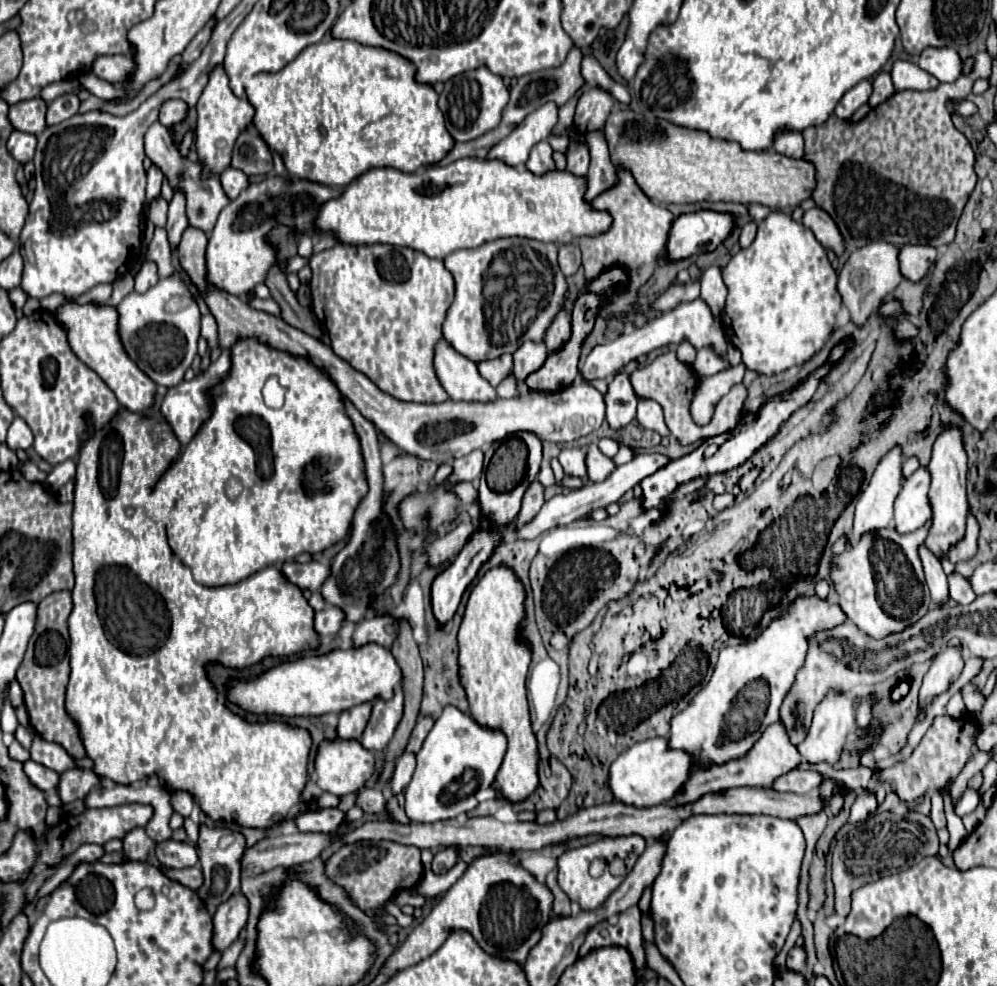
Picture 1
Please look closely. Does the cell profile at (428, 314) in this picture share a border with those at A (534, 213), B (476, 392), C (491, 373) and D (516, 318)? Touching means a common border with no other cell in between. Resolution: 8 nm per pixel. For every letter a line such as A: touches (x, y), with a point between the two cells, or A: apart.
A: touches (394, 245)
B: touches (436, 372)
C: apart
D: touches (453, 295)

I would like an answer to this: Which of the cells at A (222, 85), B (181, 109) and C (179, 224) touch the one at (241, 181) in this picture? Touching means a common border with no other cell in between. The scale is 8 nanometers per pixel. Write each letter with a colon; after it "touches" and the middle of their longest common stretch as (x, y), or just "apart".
A: touches (222, 171)
B: apart
C: apart

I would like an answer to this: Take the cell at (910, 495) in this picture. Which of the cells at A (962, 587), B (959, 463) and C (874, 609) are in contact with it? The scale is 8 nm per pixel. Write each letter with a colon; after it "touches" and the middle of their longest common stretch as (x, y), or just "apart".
A: apart
B: touches (928, 491)
C: touches (907, 533)

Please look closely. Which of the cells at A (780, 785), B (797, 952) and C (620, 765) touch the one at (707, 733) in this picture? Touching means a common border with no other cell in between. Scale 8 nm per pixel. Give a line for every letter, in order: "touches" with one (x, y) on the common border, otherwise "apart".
A: apart
B: apart
C: touches (681, 750)

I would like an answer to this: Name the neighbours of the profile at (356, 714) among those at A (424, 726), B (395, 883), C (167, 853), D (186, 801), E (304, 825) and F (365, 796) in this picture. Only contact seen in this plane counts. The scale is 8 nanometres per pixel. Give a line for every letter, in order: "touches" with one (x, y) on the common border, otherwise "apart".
A: apart
B: apart
C: apart
D: apart
E: apart
F: apart

